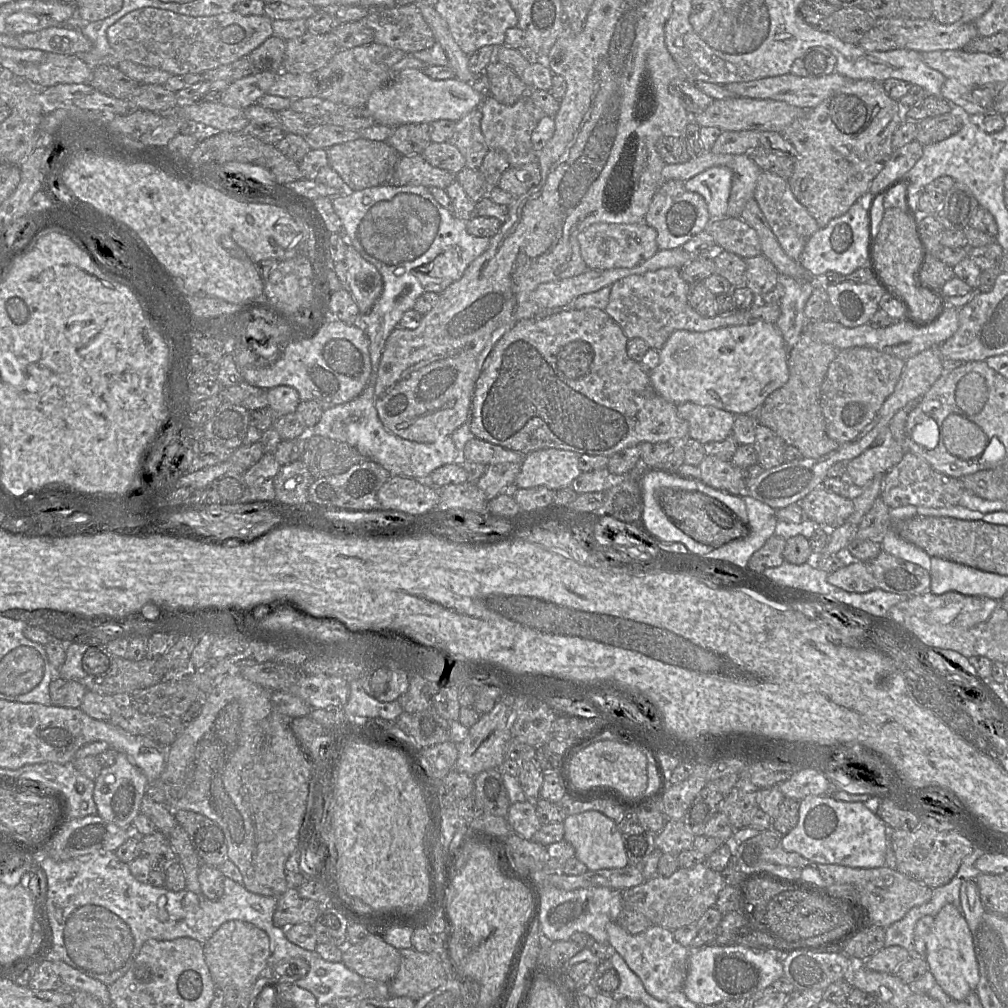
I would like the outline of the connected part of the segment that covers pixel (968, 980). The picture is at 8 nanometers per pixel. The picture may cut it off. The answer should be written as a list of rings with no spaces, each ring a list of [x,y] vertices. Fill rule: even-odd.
[[[946,904],[934,917],[927,935],[924,959],[936,982],[953,1000],[963,1001],[970,992],[975,992],[979,983],[979,969],[973,939],[964,916],[954,905]]]

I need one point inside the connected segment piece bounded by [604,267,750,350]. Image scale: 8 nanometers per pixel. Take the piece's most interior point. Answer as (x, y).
(651, 306)

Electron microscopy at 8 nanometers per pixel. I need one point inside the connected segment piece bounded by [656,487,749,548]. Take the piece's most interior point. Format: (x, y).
(706, 520)

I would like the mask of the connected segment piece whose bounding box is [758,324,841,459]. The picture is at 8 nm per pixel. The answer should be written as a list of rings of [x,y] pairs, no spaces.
[[[805,324],[798,343],[788,354],[788,382],[765,399],[759,412],[758,423],[776,433],[786,445],[796,447],[803,458],[817,459],[841,446],[828,436],[820,404],[824,379],[838,352],[834,346],[813,340]]]

